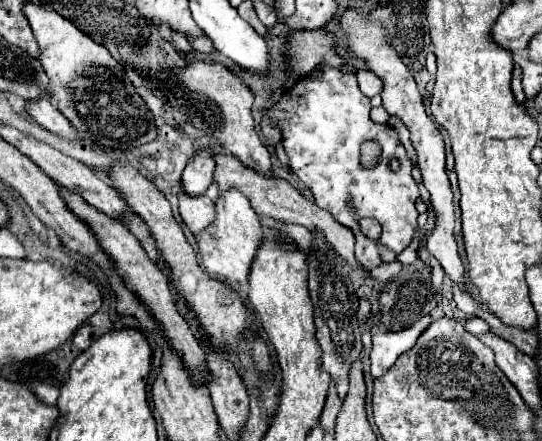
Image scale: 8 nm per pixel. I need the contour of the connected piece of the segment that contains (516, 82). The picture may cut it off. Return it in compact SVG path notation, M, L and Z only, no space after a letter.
M515 66L513 68L513 80L511 80L511 90L513 90L513 96L519 104L525 102L525 94L523 94L523 88L521 88L521 68Z

